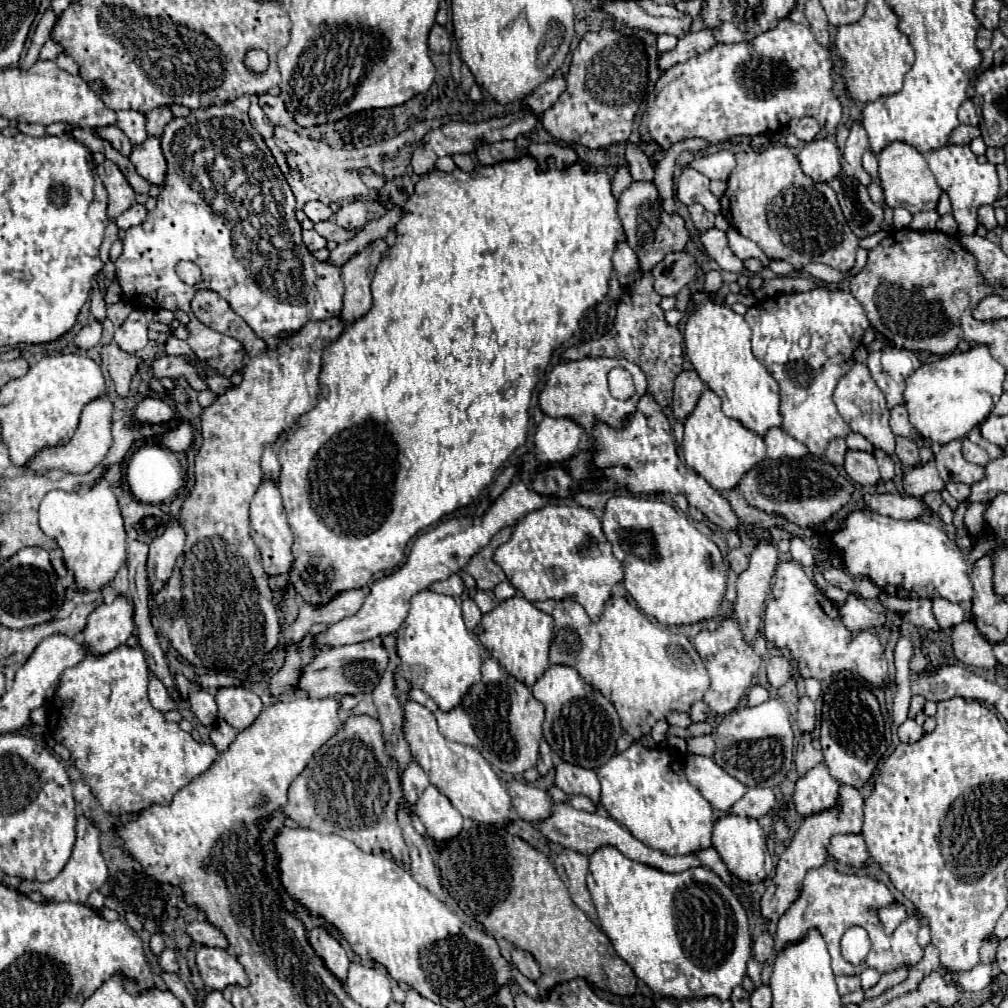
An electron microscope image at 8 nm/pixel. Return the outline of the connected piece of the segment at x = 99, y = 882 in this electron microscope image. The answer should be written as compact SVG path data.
M78 817L78 823L76 823L76 845L72 849L72 855L70 855L66 867L52 881L46 881L46 883L40 883L40 881L20 881L18 889L24 895L30 895L32 891L40 891L48 901L56 901L56 903L62 903L62 901L86 903L88 895L92 891L100 889L106 883L106 879L108 879L108 867L106 867L106 863L102 859L102 853L100 853L98 829L86 817Z

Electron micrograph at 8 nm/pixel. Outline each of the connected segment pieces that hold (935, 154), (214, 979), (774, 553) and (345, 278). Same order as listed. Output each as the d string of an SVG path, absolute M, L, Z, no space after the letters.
M950 145L940 147L928 155L928 165L940 185L942 191L950 195L952 213L958 223L958 231L962 235L974 235L978 227L976 211L980 205L994 203L998 197L998 175L992 163L978 163L976 155L970 151L968 145Z
M200 947L196 953L196 967L206 987L222 991L226 985L248 985L248 975L242 965L224 949Z
M760 539L750 555L750 565L738 575L736 583L736 617L748 643L760 629L760 615L770 589L774 569L778 565L778 549L770 539Z
M374 241L356 257L352 257L342 267L342 283L344 283L344 305L340 319L344 323L352 323L360 319L372 307L370 283L374 277L374 269L380 263L382 253L388 249L386 241Z

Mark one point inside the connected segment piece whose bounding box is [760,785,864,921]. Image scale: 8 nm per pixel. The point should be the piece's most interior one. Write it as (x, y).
(807, 851)

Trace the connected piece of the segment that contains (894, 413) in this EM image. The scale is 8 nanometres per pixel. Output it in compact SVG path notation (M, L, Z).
M896 405L896 407L890 409L890 427L892 427L894 435L908 437L908 439L916 439L918 437L916 429L908 421L908 411L906 411L904 405Z

